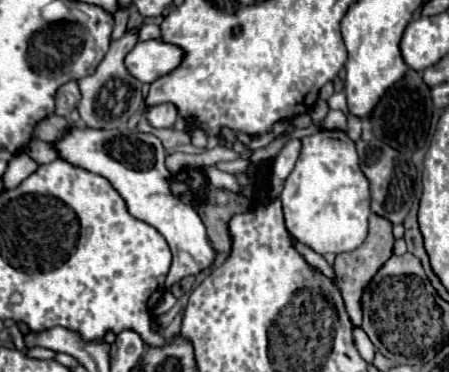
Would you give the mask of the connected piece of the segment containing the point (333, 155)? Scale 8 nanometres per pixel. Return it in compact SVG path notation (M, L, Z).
M323 129L311 137L301 139L301 155L289 173L285 187L281 191L281 203L285 211L285 225L295 241L311 247L315 253L345 253L357 249L367 237L367 217L369 217L369 179L359 169L359 157L355 143L343 131Z

